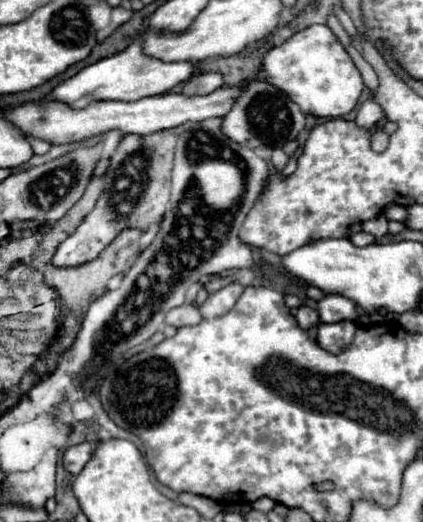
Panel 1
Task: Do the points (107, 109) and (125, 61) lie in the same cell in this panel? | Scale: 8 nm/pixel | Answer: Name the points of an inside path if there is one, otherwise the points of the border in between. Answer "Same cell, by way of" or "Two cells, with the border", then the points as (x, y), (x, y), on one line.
Two cells, with the border (80, 109), (89, 106), (90, 102), (95, 101), (117, 100), (120, 102), (137, 102), (138, 100), (140, 100)

